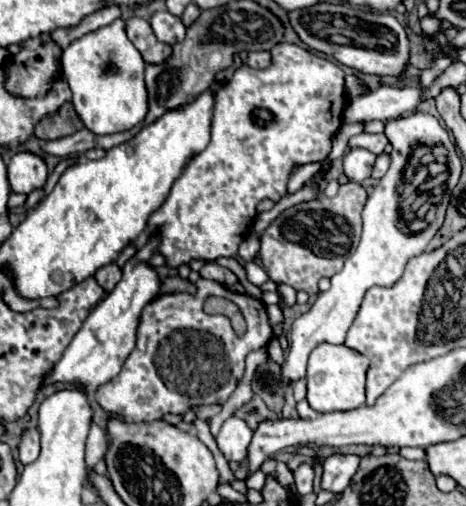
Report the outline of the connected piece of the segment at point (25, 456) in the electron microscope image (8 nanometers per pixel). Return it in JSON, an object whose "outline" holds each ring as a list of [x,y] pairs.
{"outline":[[[26,429],[22,433],[18,451],[20,451],[20,461],[24,465],[28,465],[28,463],[38,459],[38,455],[40,455],[40,435],[38,435],[36,429]]]}

